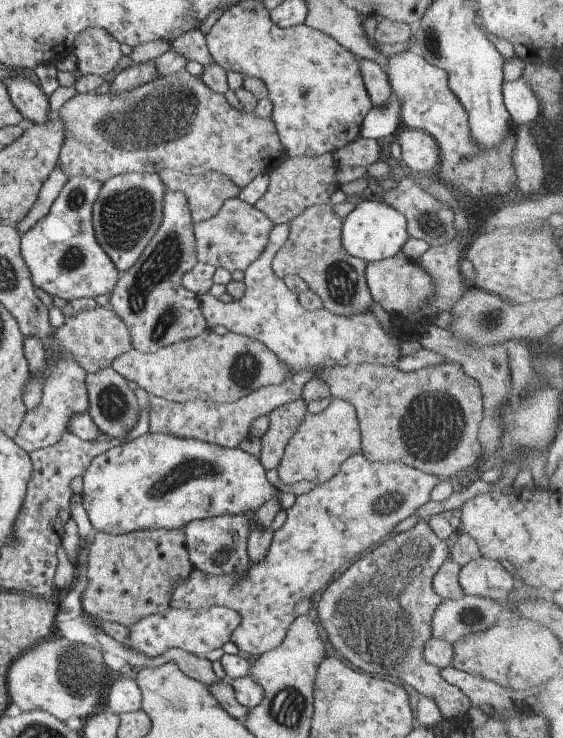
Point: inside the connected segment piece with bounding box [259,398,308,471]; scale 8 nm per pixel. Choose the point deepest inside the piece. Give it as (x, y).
(284, 422)

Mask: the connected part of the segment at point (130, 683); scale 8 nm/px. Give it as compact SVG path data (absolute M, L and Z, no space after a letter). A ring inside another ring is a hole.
M118 679L110 685L108 697L103 701L103 707L111 712L122 713L138 711L141 709L142 692L138 684L131 679Z

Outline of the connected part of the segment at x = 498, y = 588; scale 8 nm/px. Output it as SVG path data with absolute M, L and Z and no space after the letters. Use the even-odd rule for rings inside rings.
M481 557L461 568L459 584L464 595L502 602L508 598L514 580L500 562Z

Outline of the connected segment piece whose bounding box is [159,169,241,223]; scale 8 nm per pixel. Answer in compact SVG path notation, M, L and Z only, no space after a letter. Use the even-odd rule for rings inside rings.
M163 169L159 178L165 189L185 193L193 223L215 216L226 200L238 197L241 193L241 189L238 189L229 177L217 171L202 175L184 175L180 171Z

